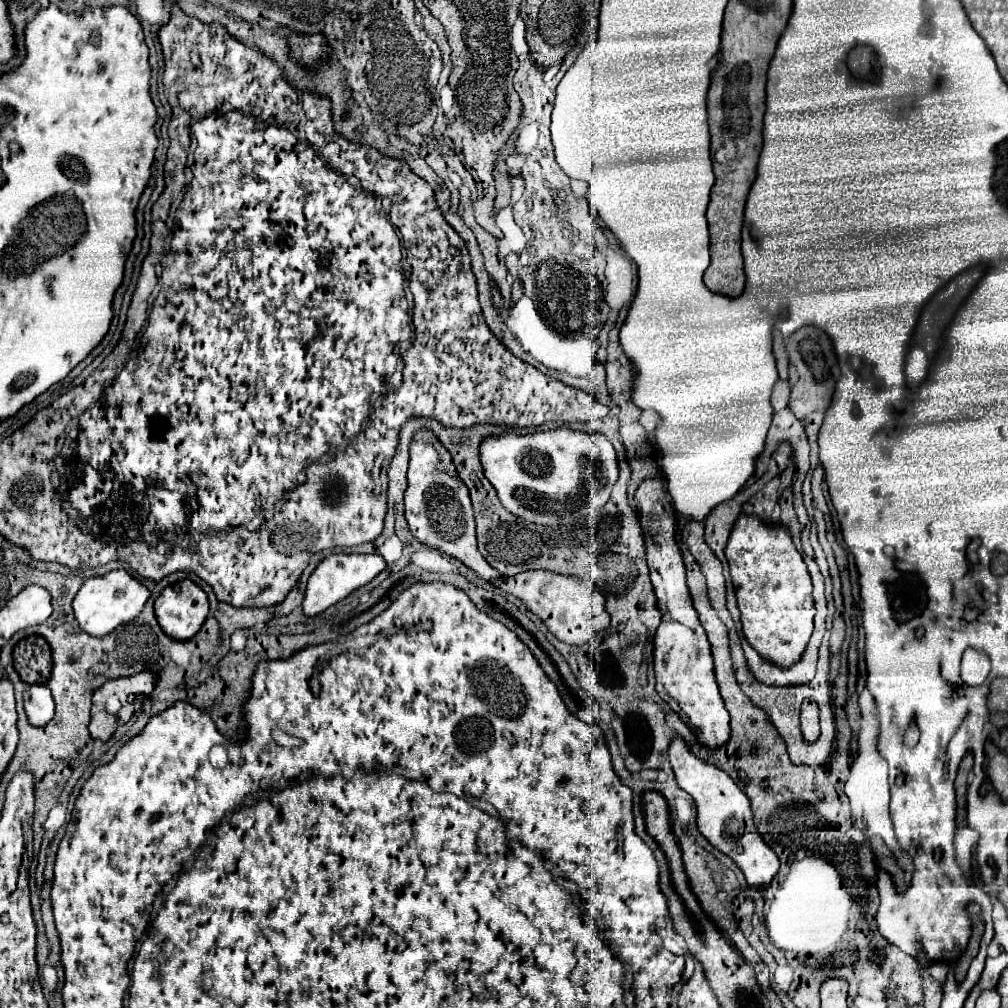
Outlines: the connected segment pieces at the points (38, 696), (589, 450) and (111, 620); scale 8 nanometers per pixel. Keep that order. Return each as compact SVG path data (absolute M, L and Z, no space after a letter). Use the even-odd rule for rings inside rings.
M32 684L24 690L24 710L32 726L46 726L54 716L54 700L48 686Z
M568 428L534 432L528 436L502 434L496 438L486 438L480 446L480 460L484 476L494 486L502 506L522 520L546 528L574 526L580 520L588 518L592 512L600 512L618 482L618 460L614 446L602 434L576 432Z
M112 570L104 576L96 576L90 578L82 584L82 588L78 590L72 606L74 606L74 616L80 624L80 628L96 638L108 636L112 630L116 630L120 624L130 622L132 618L136 618L146 600L150 596L150 590L146 586L142 586L138 580L134 580L126 570Z

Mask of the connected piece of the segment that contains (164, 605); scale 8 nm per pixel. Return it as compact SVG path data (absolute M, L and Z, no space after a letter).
M192 580L176 582L156 598L154 612L160 628L174 640L190 640L208 616L208 596Z

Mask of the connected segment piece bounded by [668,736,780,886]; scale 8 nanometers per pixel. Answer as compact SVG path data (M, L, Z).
M682 736L672 738L670 748L668 748L668 758L676 776L676 784L684 792L688 792L696 804L696 824L698 824L700 834L714 848L718 848L720 852L724 852L738 864L738 868L744 872L746 882L750 886L768 884L776 876L780 862L778 862L778 856L762 840L762 836L758 834L754 826L748 796L736 786L736 782L726 772L696 758Z

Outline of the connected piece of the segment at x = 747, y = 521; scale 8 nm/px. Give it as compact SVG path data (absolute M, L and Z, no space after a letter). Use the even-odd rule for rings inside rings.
M742 514L730 532L726 560L736 588L746 640L762 658L780 668L796 664L812 634L814 600L808 568L796 550L788 528Z

